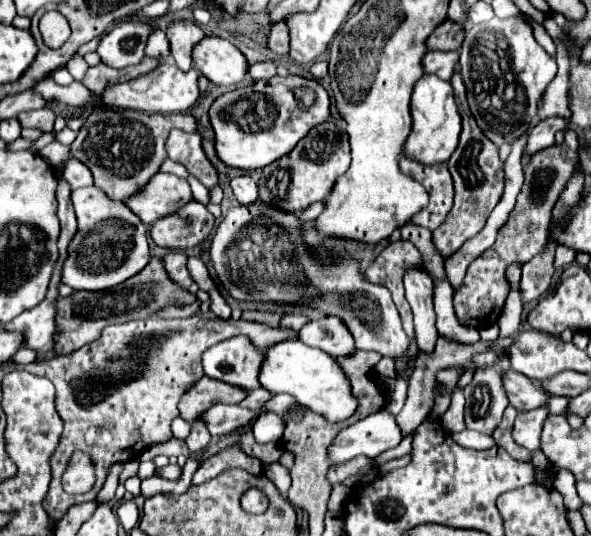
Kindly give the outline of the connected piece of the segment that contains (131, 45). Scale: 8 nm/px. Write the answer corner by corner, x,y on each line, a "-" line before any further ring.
129,20
117,24
107,36
103,36
97,54
103,64
111,68
125,68
131,64
139,64
145,58
145,46
149,36
153,34
155,24

